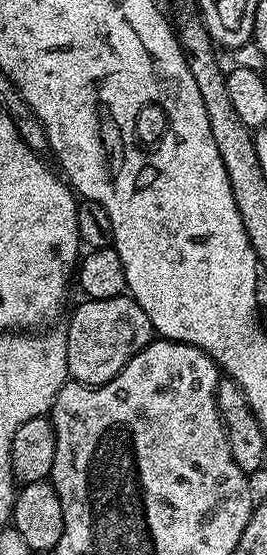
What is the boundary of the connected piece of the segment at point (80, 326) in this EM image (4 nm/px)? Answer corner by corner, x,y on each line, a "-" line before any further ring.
132,296
91,298
69,318
65,330
70,379
85,386
107,384
143,347
154,341
155,331
147,312

